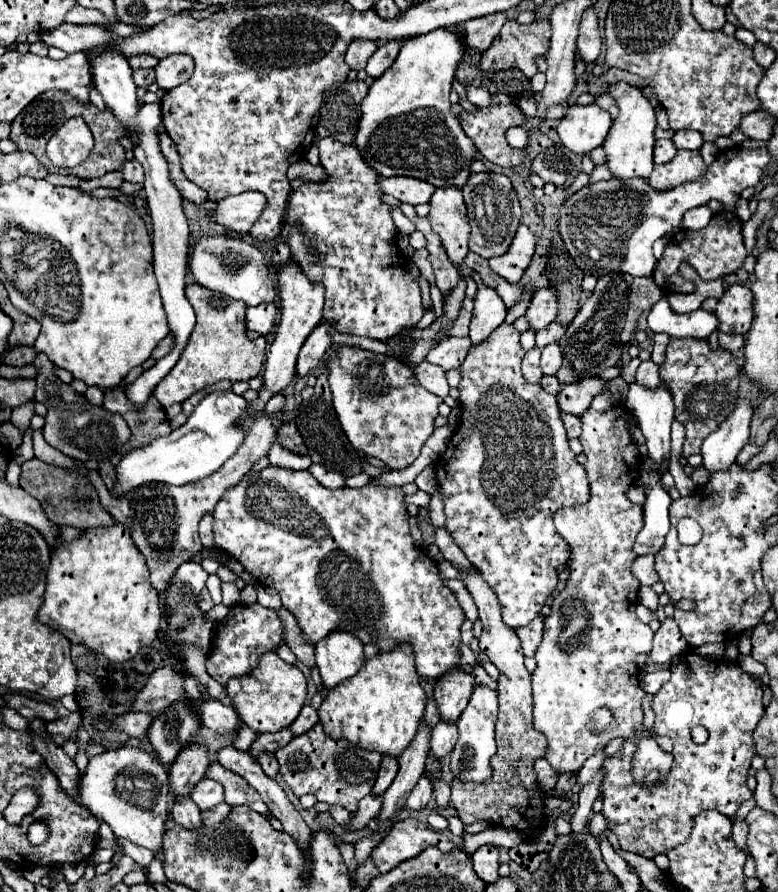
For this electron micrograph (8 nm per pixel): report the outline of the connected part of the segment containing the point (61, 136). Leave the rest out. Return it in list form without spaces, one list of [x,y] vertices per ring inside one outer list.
[[[70,118],[56,130],[46,146],[50,162],[58,168],[74,168],[92,152],[94,140],[84,118]]]

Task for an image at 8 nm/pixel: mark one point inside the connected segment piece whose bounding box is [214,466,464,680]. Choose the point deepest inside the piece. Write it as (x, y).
(343, 559)

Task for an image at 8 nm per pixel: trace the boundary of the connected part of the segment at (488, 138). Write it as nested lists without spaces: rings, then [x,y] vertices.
[[[505,92],[494,94],[494,101],[492,108],[480,108],[478,114],[468,114],[468,112],[462,112],[462,130],[470,136],[470,140],[476,144],[476,148],[480,150],[480,154],[490,160],[492,164],[496,166],[502,166],[502,168],[508,168],[508,166],[516,166],[520,162],[524,162],[526,158],[526,150],[516,150],[512,146],[508,146],[506,138],[504,138],[504,132],[506,128],[510,126],[520,126],[524,122],[524,114],[516,108],[513,102],[512,96]]]

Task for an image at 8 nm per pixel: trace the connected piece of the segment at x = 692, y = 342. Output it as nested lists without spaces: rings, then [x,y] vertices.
[[[670,338],[666,360],[660,364],[660,378],[674,398],[676,420],[686,428],[682,456],[688,458],[690,454],[698,454],[704,438],[714,432],[736,408],[736,400],[740,398],[738,362],[730,350],[720,346],[710,348],[708,340]]]

